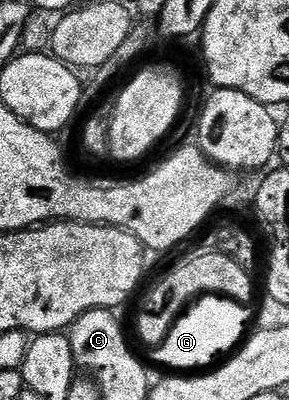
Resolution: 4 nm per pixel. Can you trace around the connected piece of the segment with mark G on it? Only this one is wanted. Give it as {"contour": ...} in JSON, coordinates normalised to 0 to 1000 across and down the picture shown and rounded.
{"contour":[[[696,728],[654,745],[661,763],[640,763],[640,773],[612,783],[606,803],[585,805],[585,818],[564,838],[571,848],[543,883],[543,898],[571,915],[606,918],[592,923],[616,923],[633,933],[727,920],[761,893],[810,880],[858,835],[855,815],[869,808],[875,773],[875,748],[813,748],[806,758],[772,758],[765,733]]]}

